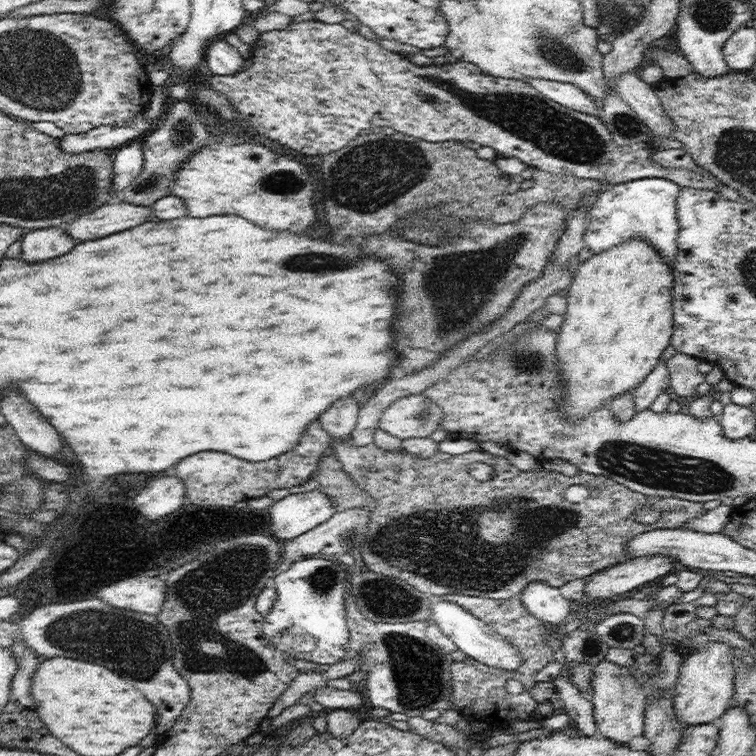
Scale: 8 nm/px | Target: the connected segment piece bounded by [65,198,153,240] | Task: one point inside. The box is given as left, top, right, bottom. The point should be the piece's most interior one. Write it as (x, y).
(111, 217)

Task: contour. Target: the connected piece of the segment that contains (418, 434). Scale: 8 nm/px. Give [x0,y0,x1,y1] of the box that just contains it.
[381,393,442,439]

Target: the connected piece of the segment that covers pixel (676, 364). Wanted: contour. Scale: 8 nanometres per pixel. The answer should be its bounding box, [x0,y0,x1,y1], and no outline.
[665,352,705,405]

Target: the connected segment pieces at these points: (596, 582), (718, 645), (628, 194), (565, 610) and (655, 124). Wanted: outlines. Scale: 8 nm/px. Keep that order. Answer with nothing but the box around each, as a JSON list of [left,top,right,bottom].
[[582,554,676,599],[673,634,737,728],[584,178,682,268],[520,582,573,624],[615,70,673,138]]

